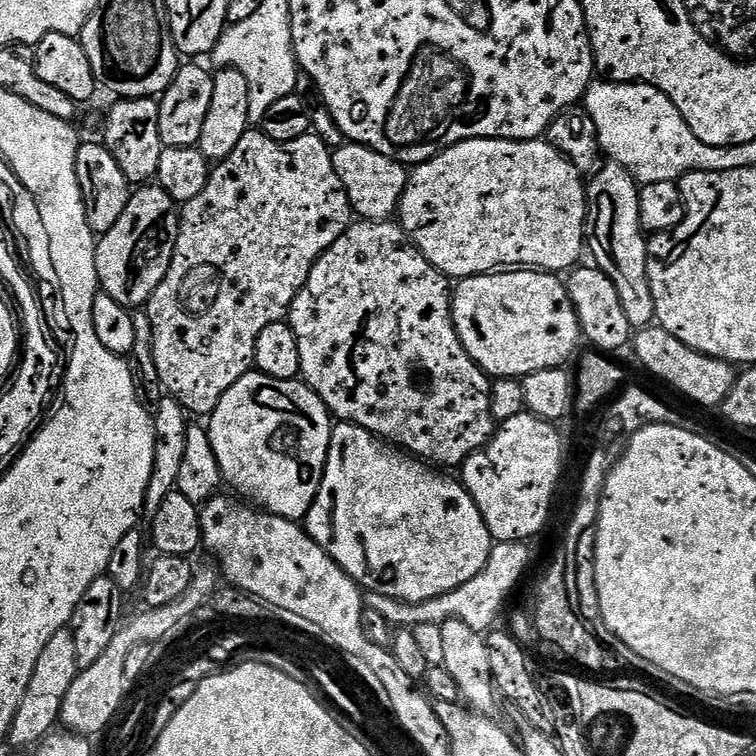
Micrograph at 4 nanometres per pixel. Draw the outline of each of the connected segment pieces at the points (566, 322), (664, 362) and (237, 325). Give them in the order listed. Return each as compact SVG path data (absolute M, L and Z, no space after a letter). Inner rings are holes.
M497 270L483 276L465 276L455 285L452 292L452 321L456 327L458 338L463 342L464 349L470 354L470 358L482 371L487 372L492 378L523 378L531 372L546 370L547 368L564 368L567 360L573 359L572 351L576 343L581 343L582 333L580 330L580 319L574 310L574 302L568 296L567 283L559 275L539 270Z
M649 326L635 333L634 348L640 364L652 376L657 376L664 384L669 384L676 392L681 392L688 400L701 404L704 408L723 405L724 399L736 385L737 369L726 360L702 354L674 338L664 328Z
M263 130L244 132L242 142L238 142L237 148L211 169L206 190L202 190L202 194L198 194L198 198L194 198L189 204L183 205L180 214L180 233L170 262L170 270L158 286L158 290L154 290L154 294L149 298L146 311L152 327L154 366L160 379L161 389L180 401L185 412L193 417L211 416L218 402L222 402L222 394L226 394L226 390L230 390L230 386L234 386L238 378L253 371L258 334L262 334L266 326L281 323L287 317L288 309L292 307L297 294L304 289L304 284L310 278L310 270L318 262L318 258L327 248L334 246L334 242L338 242L338 238L342 238L345 230L354 223L352 203L334 170L332 152L324 145L322 137L314 135L307 134L294 141L280 143L268 137Z

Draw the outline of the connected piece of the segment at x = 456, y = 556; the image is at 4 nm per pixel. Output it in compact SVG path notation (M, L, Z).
M347 422L337 423L333 427L330 438L330 450L328 451L328 461L324 467L324 477L306 517L306 530L314 538L314 542L318 542L318 546L325 548L330 554L330 558L334 558L334 562L338 562L338 566L342 566L342 570L346 570L348 577L355 580L361 589L389 595L390 598L400 599L406 603L422 603L428 599L438 598L458 590L463 583L470 582L486 566L494 545L490 530L486 526L478 506L474 506L474 498L470 498L470 494L459 479L451 480L448 476L451 475L429 466L425 461L389 444L388 441L381 440L379 436L375 436L362 426Z

